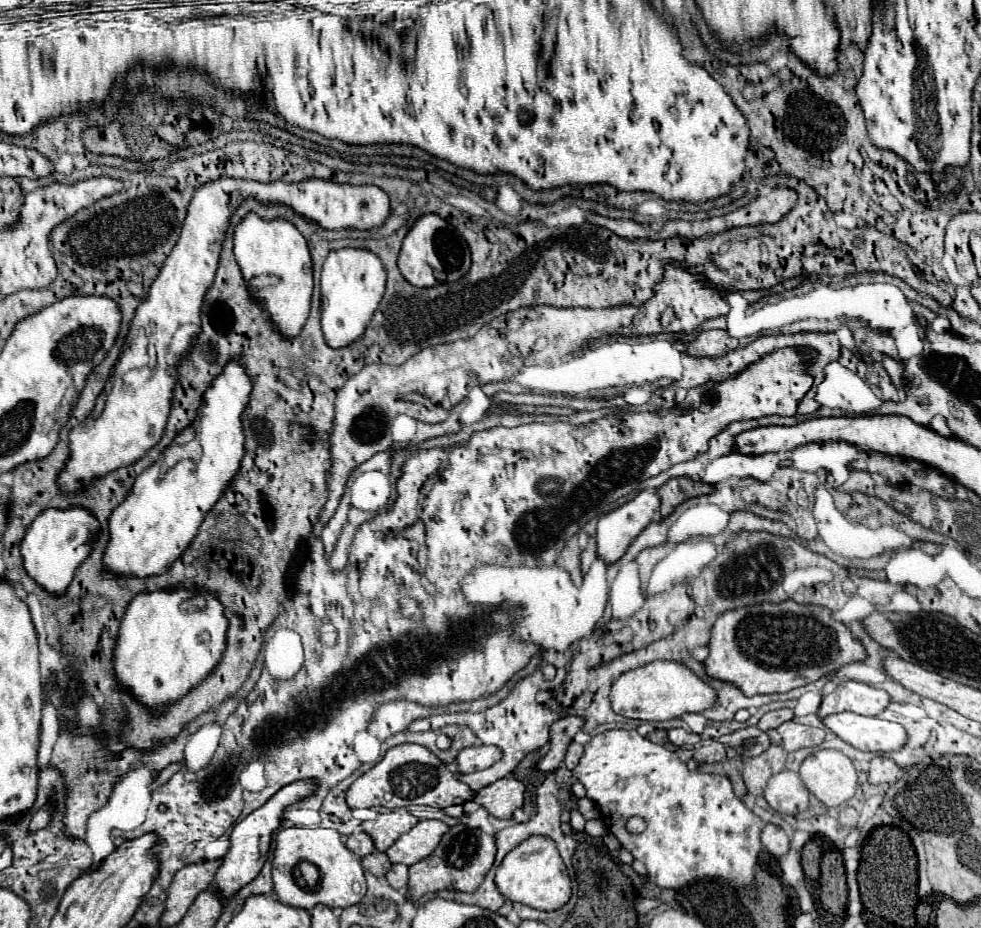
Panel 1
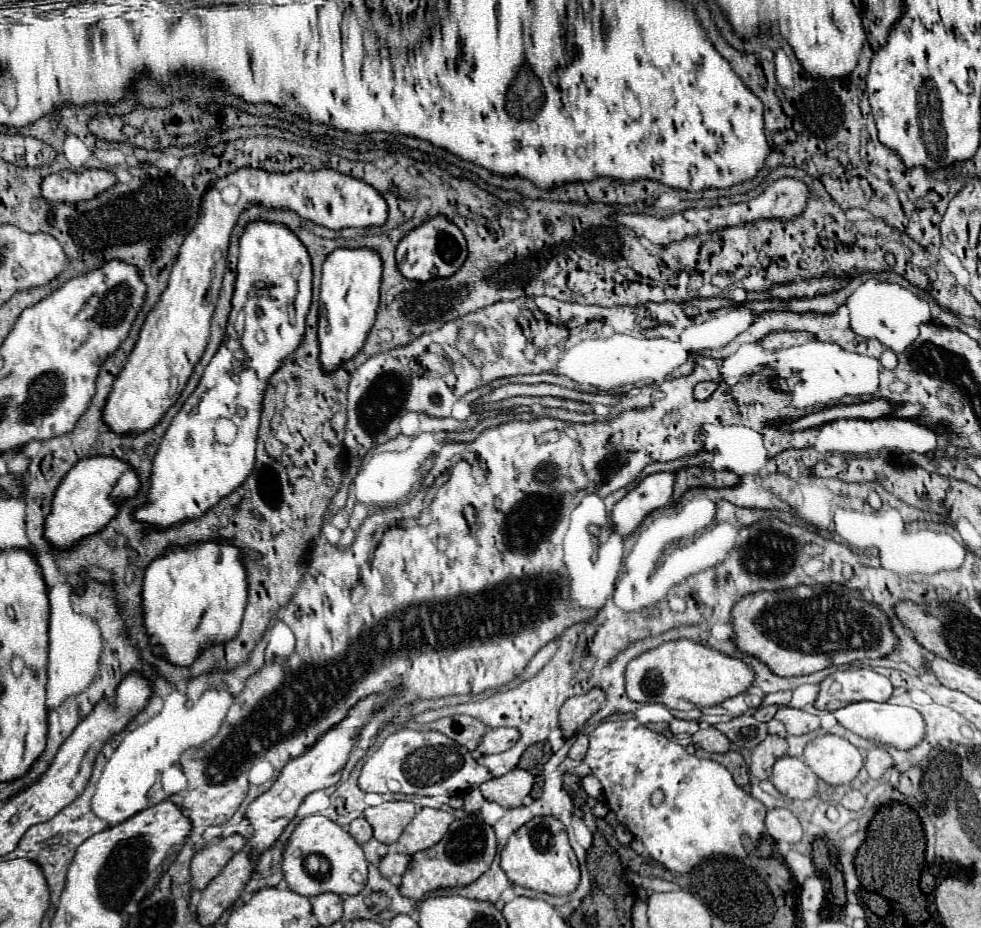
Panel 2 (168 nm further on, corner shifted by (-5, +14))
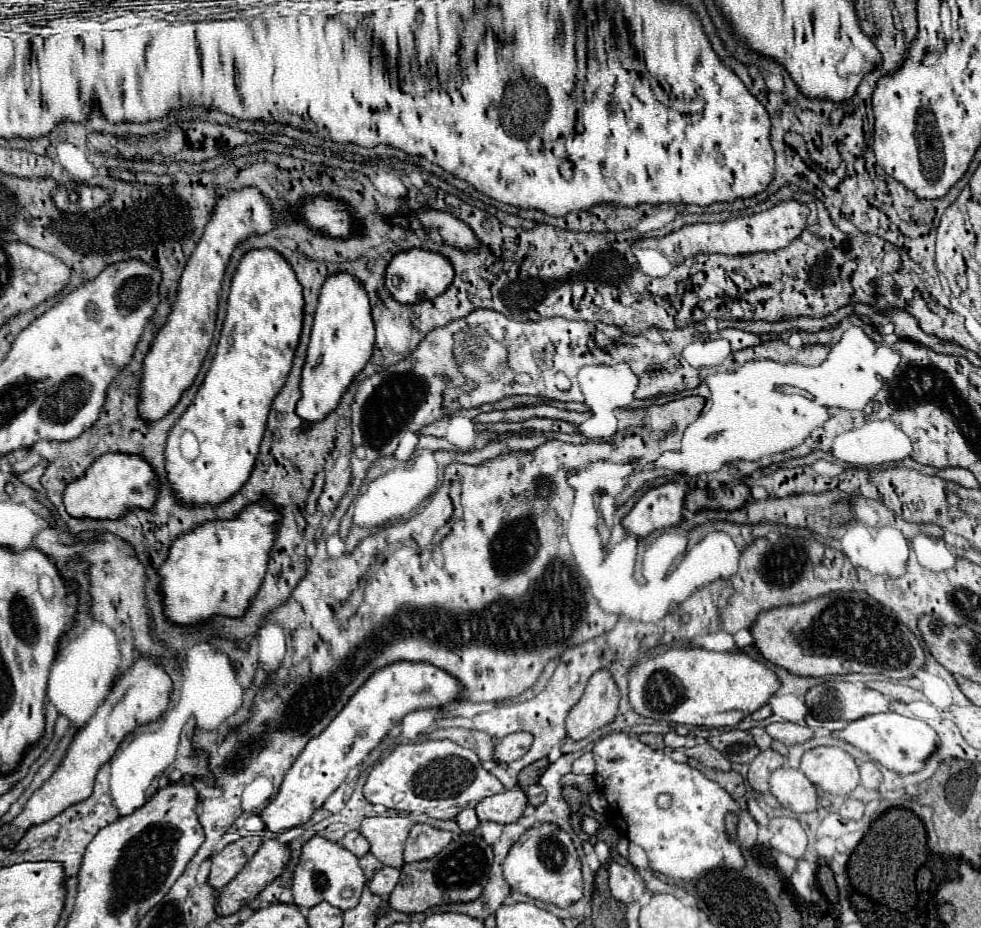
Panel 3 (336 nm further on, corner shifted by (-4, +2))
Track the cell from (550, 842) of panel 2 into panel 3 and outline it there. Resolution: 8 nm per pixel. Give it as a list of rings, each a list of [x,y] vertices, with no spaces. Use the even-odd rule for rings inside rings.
[[[541,823],[533,829],[527,829],[519,837],[519,841],[507,853],[503,875],[513,891],[525,893],[537,901],[553,903],[557,907],[569,907],[583,897],[581,859],[573,847],[569,833],[557,829],[553,823]]]

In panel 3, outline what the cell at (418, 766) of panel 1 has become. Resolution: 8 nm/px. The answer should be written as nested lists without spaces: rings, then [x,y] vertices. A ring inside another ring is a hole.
[[[423,741],[399,745],[389,757],[377,763],[363,787],[365,799],[395,811],[419,811],[433,819],[455,819],[463,809],[475,807],[481,799],[505,791],[501,781],[481,767],[475,751],[453,741]]]

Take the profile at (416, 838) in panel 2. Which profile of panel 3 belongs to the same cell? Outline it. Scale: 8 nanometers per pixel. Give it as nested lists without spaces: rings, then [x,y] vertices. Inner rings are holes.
[[[425,823],[413,825],[407,845],[405,845],[405,863],[431,859],[441,849],[445,849],[445,845],[449,845],[449,841],[451,841],[449,831],[441,831],[431,825],[425,825]]]

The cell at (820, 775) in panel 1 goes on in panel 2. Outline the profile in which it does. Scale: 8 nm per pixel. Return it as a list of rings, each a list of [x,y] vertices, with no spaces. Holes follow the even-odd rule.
[[[820,735],[804,749],[804,763],[828,785],[848,785],[864,765],[860,751],[844,737]]]

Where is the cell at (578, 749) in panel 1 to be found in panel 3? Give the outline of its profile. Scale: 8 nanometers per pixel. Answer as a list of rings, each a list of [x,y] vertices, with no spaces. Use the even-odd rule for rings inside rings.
[[[587,751],[585,755],[581,755],[575,763],[573,763],[573,773],[583,773],[583,775],[593,775],[595,773],[595,761],[591,751]]]

